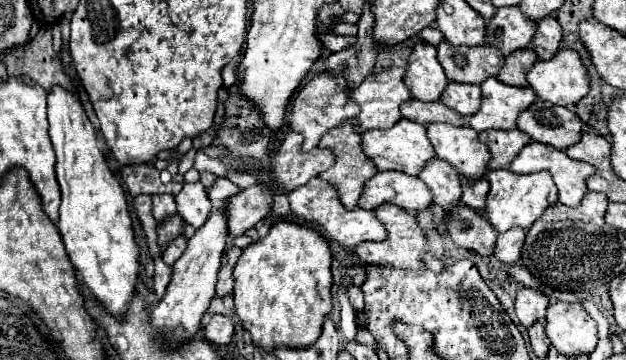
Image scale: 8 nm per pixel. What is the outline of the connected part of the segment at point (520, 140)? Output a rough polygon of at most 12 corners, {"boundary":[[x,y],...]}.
{"boundary":[[519,129],[481,131],[491,151],[489,169],[509,169],[509,163],[531,137]]}

